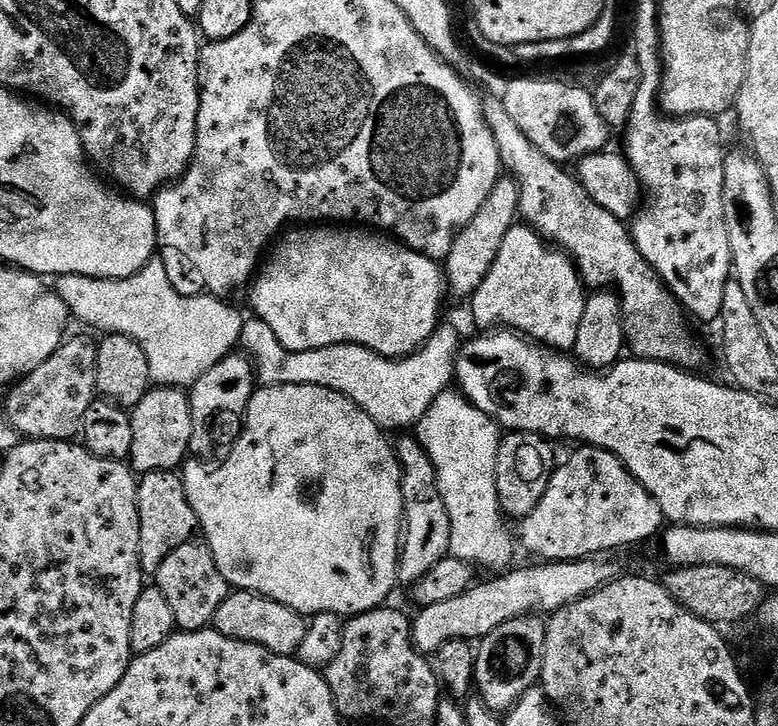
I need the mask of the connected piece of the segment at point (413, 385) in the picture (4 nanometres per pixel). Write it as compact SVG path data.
M248 318L242 326L239 347L256 370L257 385L269 388L309 384L329 388L354 401L380 428L399 433L419 424L436 399L449 391L456 375L462 339L444 322L420 351L403 358L379 356L357 344L335 344L309 352L295 352L286 350L286 346L274 338L274 330L270 330L266 322Z

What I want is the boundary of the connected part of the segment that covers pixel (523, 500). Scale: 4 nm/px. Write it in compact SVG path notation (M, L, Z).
M508 432L501 439L498 458L496 459L496 481L498 482L498 498L500 511L505 517L523 518L529 516L542 502L546 490L550 486L550 478L558 467L558 459L552 453L553 441L529 432Z

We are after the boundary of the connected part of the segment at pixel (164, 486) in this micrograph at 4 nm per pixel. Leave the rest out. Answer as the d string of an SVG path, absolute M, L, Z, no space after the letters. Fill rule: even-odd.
M175 471L145 472L138 480L140 565L146 574L154 574L178 546L186 546L198 536L200 523L188 501L188 488L176 475Z

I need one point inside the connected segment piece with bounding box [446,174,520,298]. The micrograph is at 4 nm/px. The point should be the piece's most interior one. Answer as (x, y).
(476, 246)

